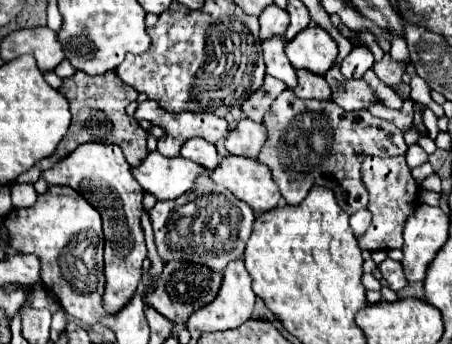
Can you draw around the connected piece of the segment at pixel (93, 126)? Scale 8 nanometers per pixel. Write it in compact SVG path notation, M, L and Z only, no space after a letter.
M108 70L106 74L100 76L88 76L84 72L76 72L70 78L62 80L60 86L60 94L64 94L70 102L70 112L72 112L72 124L68 128L68 134L62 138L60 146L56 148L56 154L52 154L52 158L42 158L42 162L38 162L36 166L32 166L32 170L20 174L20 178L16 178L16 182L22 184L34 184L40 178L40 172L52 168L56 162L60 162L60 158L68 156L72 150L76 150L80 144L84 142L102 142L102 144L118 144L126 156L126 162L130 166L138 166L140 160L148 154L146 148L146 132L142 130L142 126L138 124L136 118L126 114L126 106L138 98L138 92L132 90L132 86L124 84L116 72Z

